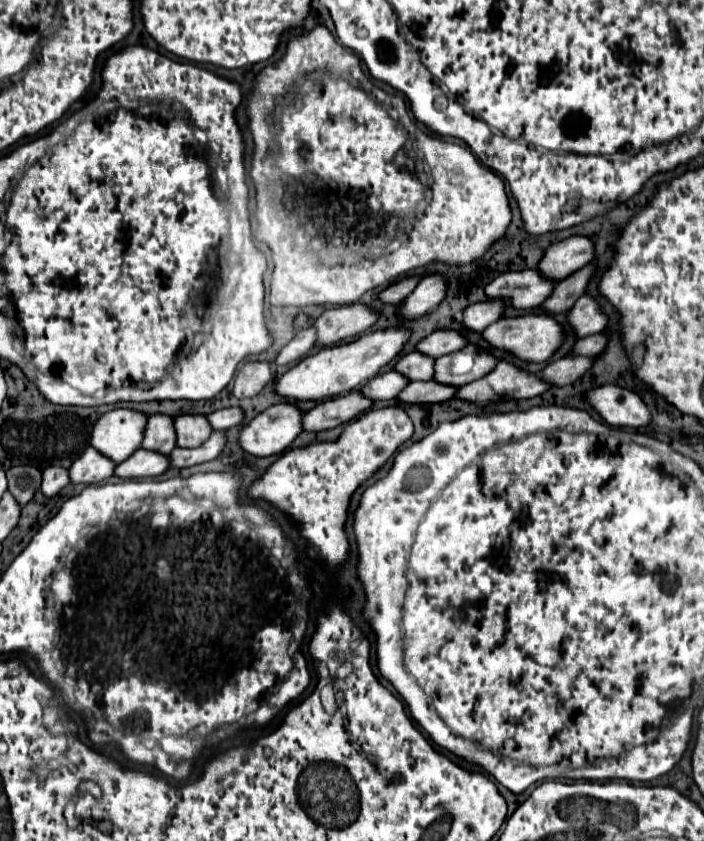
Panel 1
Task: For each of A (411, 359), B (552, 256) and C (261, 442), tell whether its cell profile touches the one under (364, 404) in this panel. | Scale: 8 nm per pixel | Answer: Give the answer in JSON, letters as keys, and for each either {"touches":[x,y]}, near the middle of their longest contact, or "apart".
{"A":"apart","B":"apart","C":{"touches":[300,423]}}

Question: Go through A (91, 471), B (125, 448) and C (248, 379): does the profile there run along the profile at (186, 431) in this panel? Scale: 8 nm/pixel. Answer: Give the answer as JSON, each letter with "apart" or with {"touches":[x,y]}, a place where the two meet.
{"A":"apart","B":"apart","C":"apart"}

